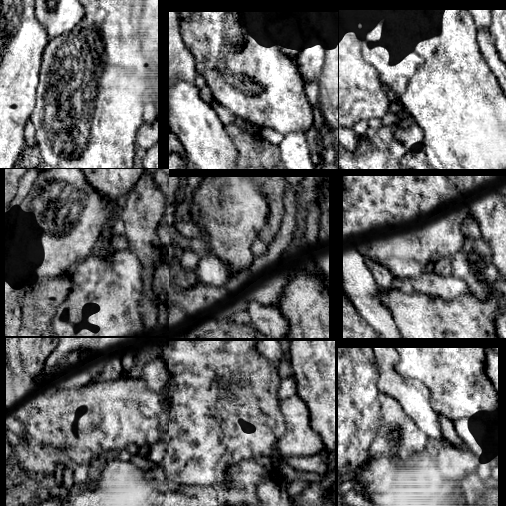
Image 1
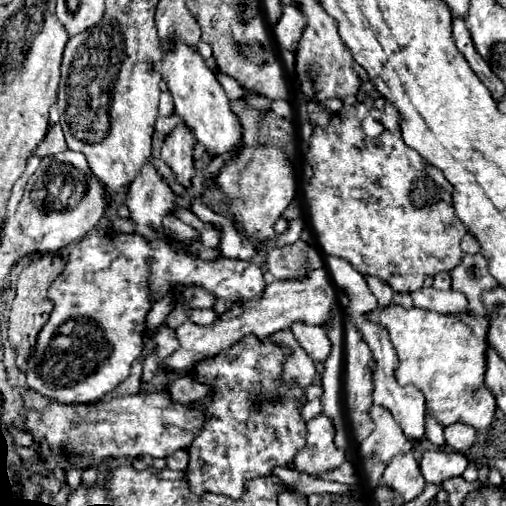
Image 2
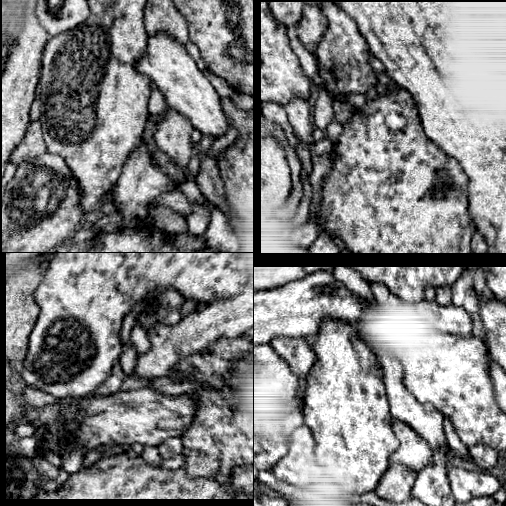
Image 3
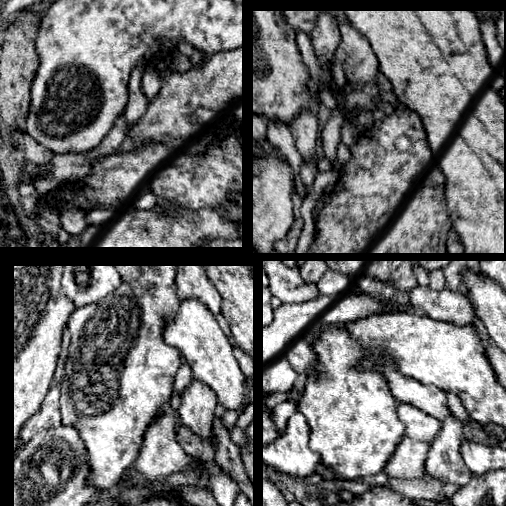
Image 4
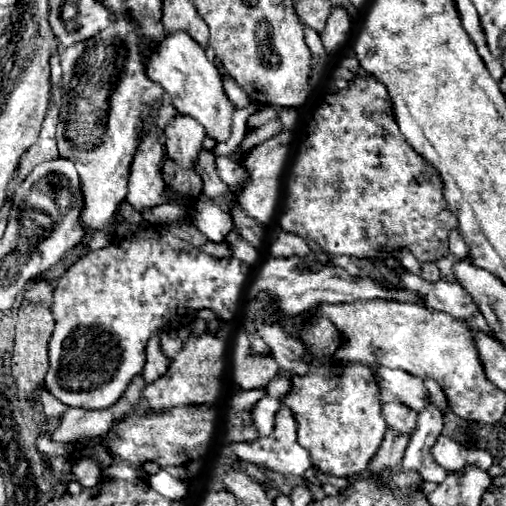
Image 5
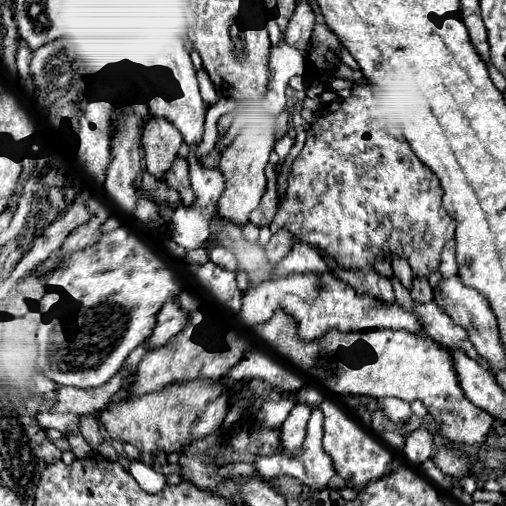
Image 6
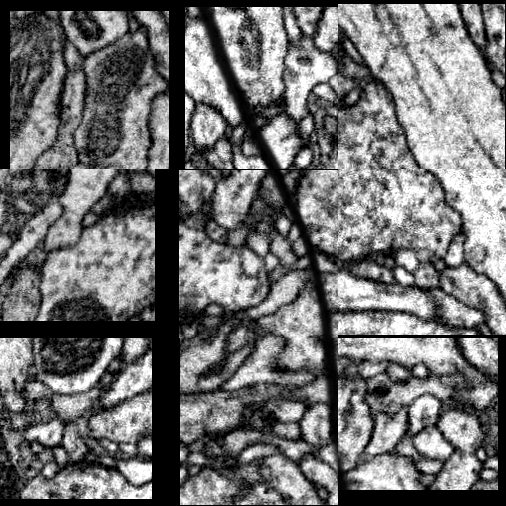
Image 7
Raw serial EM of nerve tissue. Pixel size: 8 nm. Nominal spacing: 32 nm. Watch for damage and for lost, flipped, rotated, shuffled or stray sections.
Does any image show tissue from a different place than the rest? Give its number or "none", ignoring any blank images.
none

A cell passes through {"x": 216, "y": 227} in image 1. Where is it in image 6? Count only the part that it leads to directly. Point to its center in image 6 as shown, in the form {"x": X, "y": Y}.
{"x": 246, "y": 159}

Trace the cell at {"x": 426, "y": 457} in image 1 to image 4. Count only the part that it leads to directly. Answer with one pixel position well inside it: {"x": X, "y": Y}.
{"x": 445, "y": 464}

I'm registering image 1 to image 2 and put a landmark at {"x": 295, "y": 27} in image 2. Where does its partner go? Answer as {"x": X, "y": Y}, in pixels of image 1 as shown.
{"x": 318, "y": 54}

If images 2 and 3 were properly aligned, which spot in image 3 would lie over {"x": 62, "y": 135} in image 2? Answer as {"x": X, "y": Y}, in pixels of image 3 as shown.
{"x": 42, "y": 137}

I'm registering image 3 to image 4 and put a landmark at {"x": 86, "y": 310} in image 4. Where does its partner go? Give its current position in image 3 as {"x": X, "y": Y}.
{"x": 58, "y": 42}

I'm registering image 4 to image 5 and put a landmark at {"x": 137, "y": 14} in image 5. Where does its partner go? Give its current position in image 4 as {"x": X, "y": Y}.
{"x": 151, "y": 275}

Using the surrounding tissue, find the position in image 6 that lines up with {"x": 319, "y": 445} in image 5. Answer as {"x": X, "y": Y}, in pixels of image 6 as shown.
{"x": 342, "y": 450}

